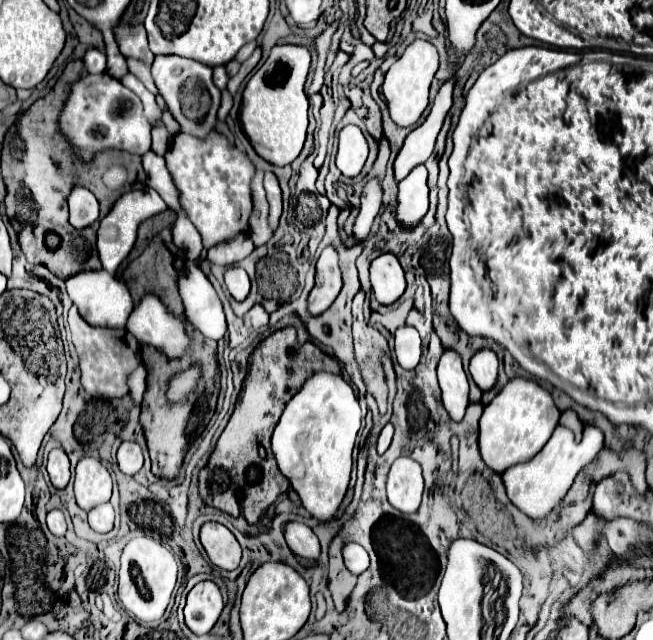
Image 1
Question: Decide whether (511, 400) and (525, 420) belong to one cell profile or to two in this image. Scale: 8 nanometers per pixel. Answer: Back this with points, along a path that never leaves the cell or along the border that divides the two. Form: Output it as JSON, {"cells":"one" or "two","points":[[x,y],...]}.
{"cells":"one","points":[[519,412]]}

